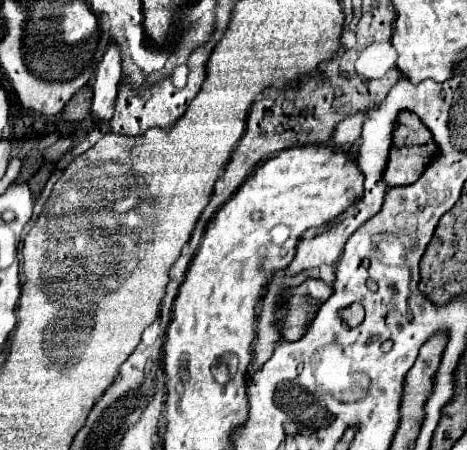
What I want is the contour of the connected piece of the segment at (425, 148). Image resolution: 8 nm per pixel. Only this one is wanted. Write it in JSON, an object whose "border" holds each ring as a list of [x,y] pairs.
{"border":[[[401,111],[399,117],[397,117],[397,121],[395,121],[395,127],[393,127],[393,143],[391,143],[387,167],[383,171],[383,181],[389,187],[415,183],[419,179],[419,175],[423,173],[427,161],[433,155],[435,155],[435,143],[433,143],[433,137],[431,137],[429,129],[421,123],[421,119],[415,113]]]}

